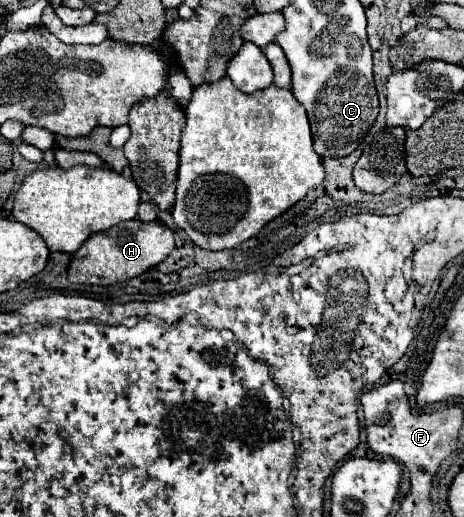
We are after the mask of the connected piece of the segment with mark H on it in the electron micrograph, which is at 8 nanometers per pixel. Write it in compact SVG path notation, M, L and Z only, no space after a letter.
M139 219L123 221L121 225L91 235L71 257L67 277L71 283L85 285L111 285L117 281L127 281L161 263L173 249L173 231L165 223L143 223Z

